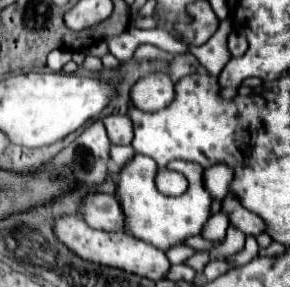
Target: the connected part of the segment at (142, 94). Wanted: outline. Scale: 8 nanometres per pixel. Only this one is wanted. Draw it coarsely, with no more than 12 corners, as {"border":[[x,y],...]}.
{"border":[[151,74],[133,86],[133,104],[159,112],[175,98],[165,74]]}

